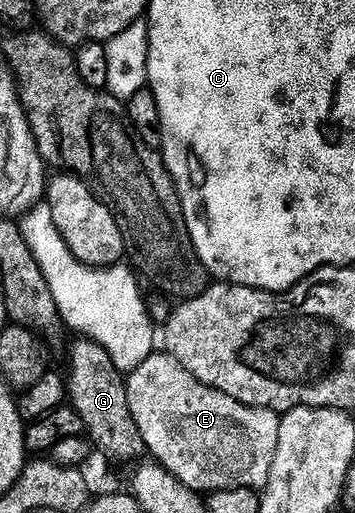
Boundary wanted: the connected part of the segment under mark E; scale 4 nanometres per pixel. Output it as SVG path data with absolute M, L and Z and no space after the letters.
M166 351L153 352L151 356L147 358L146 361L140 363L138 369L129 374L125 380L128 406L131 407L132 418L136 421L136 427L140 427L140 435L146 444L147 454L149 454L157 464L161 465L162 468L168 470L172 475L176 475L176 479L180 479L180 483L184 483L199 495L209 495L216 491L232 491L233 489L262 491L270 484L270 472L272 471L272 465L276 459L277 447L280 443L280 423L282 422L282 418L279 414L272 412L271 409L249 409L248 406L240 404L236 399L232 399L228 395L216 391L211 385L200 383L200 379L193 377L175 357L170 356L169 352Z

